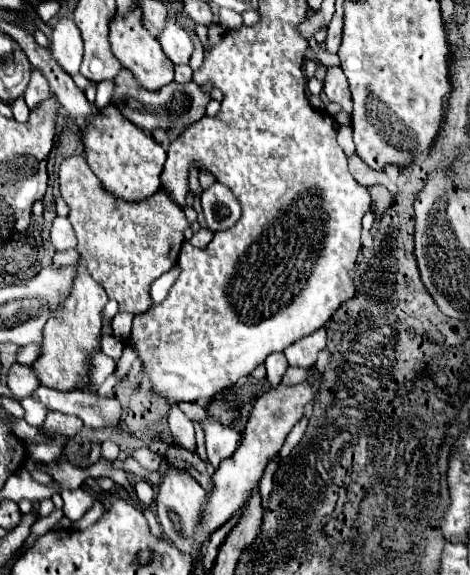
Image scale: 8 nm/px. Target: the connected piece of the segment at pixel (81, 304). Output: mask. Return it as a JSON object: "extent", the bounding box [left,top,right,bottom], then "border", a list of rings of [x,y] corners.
{"extent":[30,259,108,391],"border":[[[82,259],[74,263],[74,281],[70,295],[56,307],[50,321],[44,327],[44,355],[38,357],[30,367],[42,385],[70,391],[76,387],[88,387],[90,381],[86,377],[86,353],[100,345],[100,329],[102,329],[102,309],[108,297],[104,287],[92,279]]]}

